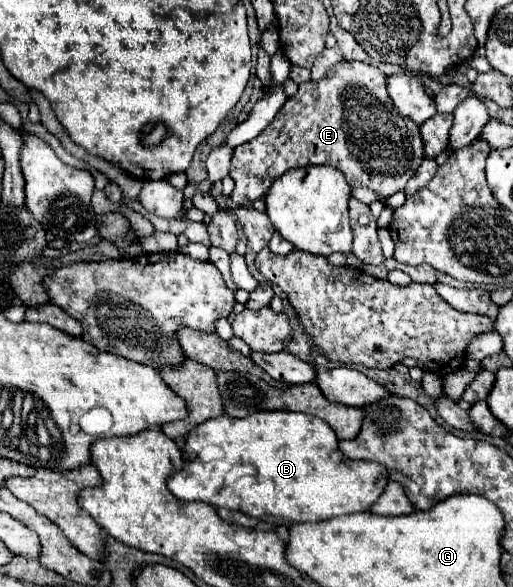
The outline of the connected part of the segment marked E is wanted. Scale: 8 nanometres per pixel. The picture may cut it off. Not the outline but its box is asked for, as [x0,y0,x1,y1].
[230,61,424,207]

